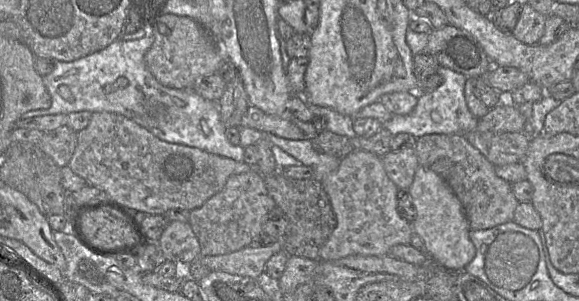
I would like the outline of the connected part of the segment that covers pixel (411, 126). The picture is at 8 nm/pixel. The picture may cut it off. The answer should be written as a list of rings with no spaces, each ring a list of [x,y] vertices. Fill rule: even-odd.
[[[439,67],[437,72],[442,78],[442,84],[434,91],[418,93],[415,108],[407,115],[393,115],[390,120],[382,123],[382,127],[391,134],[407,133],[416,139],[429,134],[460,135],[476,130],[479,119],[468,109],[464,97],[466,77],[449,68]]]

